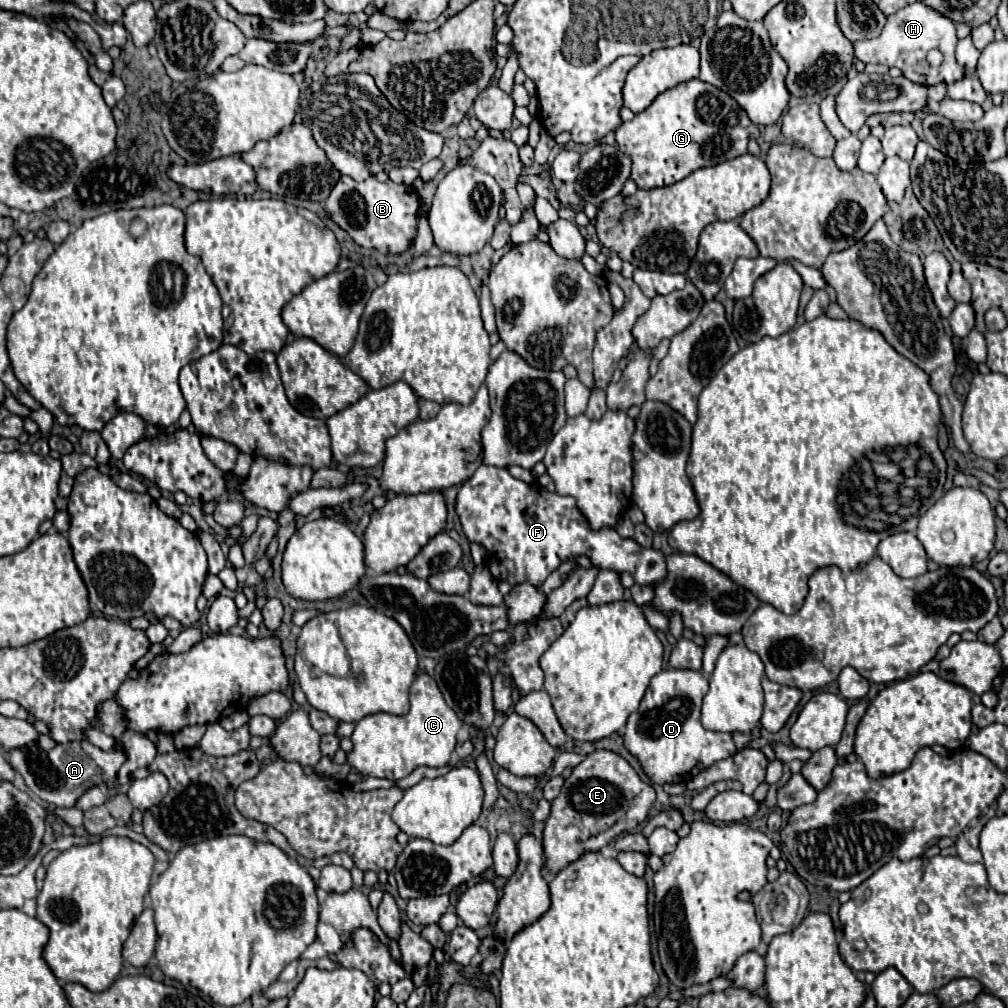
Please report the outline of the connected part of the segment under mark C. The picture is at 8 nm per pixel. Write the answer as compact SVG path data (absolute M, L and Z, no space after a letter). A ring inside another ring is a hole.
M420 674L410 688L410 712L406 716L378 712L356 722L350 736L352 750L346 754L346 762L362 776L400 780L416 766L446 766L456 746L456 734L460 728L462 720L448 708L434 678Z

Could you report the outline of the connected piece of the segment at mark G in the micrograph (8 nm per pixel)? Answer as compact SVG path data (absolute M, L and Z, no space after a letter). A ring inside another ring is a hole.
M694 78L658 94L646 110L622 122L616 130L616 142L632 158L630 178L638 188L648 190L674 184L698 168L742 156L750 140L748 130L756 130L756 126L732 96Z

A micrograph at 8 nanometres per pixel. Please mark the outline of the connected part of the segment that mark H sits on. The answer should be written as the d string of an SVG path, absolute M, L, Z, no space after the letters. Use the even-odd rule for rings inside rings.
M922 2L910 4L902 8L900 12L888 16L888 22L878 38L872 40L860 40L854 44L856 58L862 60L864 64L886 64L886 66L896 66L902 70L902 74L918 84L930 86L938 82L956 82L960 80L966 72L958 66L954 58L954 48L956 48L956 26L952 20L944 18L936 10L924 6ZM930 48L938 48L944 56L944 62L938 68L932 68L926 60L926 54Z

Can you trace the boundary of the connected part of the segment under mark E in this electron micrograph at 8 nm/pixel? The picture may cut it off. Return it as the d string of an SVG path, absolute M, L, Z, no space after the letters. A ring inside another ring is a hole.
M594 750L580 762L564 780L562 792L552 800L550 816L544 822L544 854L546 868L558 872L570 862L578 860L586 850L600 850L610 844L614 836L634 832L648 816L656 800L656 790L644 784L636 770L616 752Z

